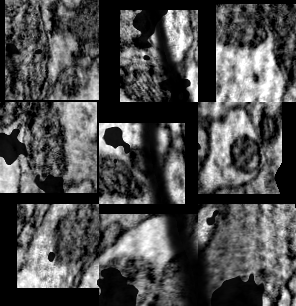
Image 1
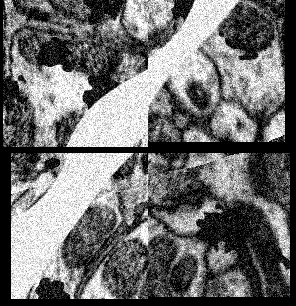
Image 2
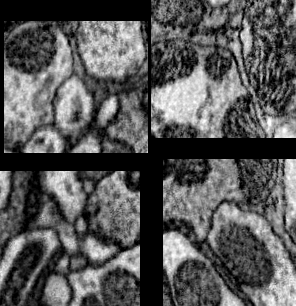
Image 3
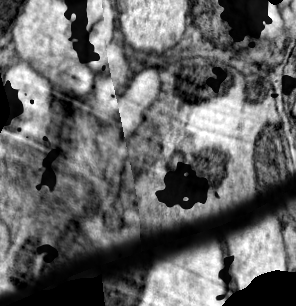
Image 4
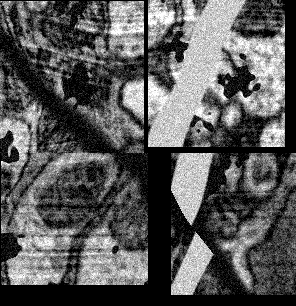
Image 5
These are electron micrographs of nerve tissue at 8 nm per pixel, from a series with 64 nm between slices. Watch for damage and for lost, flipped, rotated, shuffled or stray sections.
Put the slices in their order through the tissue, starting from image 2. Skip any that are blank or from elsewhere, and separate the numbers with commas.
2, 3, 4, 5, 1

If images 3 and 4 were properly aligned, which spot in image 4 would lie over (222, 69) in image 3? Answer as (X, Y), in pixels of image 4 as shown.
(259, 94)

